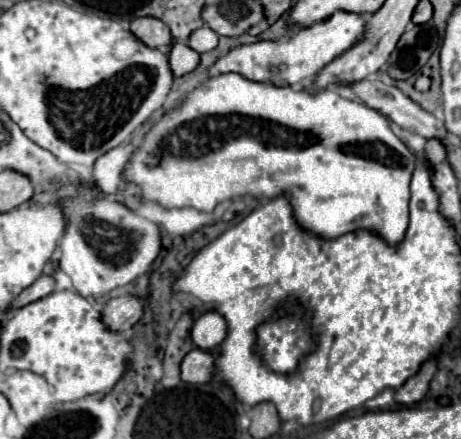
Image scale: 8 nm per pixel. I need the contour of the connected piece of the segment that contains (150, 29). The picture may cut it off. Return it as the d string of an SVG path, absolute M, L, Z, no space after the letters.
M154 17L134 19L130 23L130 29L148 47L164 49L164 47L170 47L172 45L172 33L170 33L168 25L162 23L160 19L154 19Z

